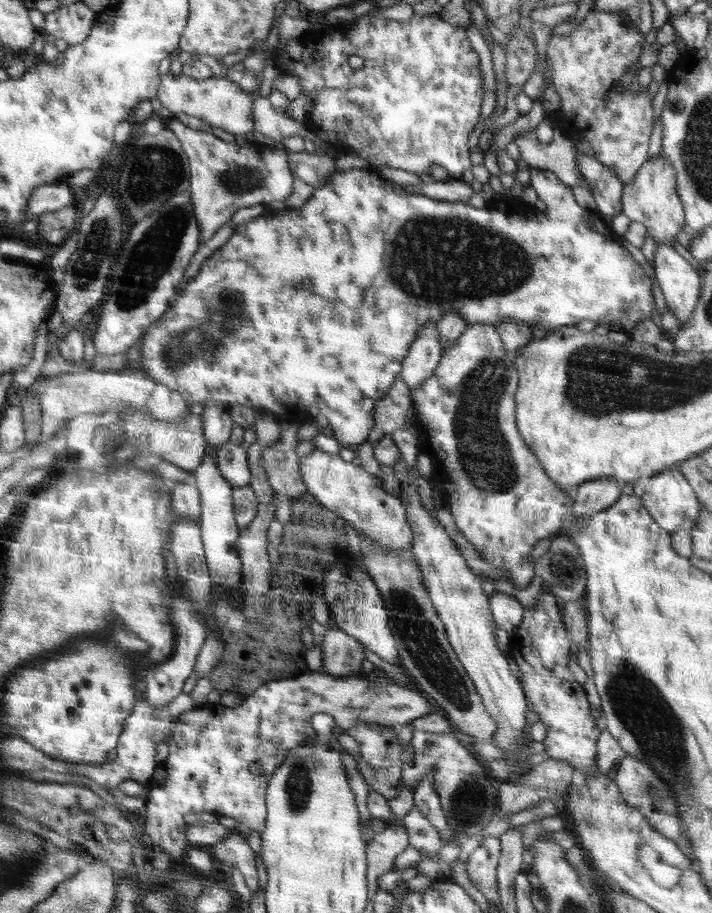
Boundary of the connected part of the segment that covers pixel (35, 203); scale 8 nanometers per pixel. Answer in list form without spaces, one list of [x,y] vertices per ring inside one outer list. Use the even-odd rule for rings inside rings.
[[[48,184],[38,187],[29,202],[30,220],[41,214],[72,204],[72,190],[68,184]]]

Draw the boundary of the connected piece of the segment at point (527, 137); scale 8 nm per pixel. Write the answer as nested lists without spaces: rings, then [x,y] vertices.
[[[556,127],[553,140],[548,143],[538,141],[534,129],[521,130],[513,139],[518,146],[521,159],[530,168],[540,168],[554,173],[564,184],[586,186],[588,181],[579,168],[574,138]]]

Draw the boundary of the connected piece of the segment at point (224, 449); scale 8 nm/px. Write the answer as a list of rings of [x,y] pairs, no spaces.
[[[228,441],[214,447],[214,462],[220,474],[234,487],[250,484],[251,472],[247,463],[247,451]]]

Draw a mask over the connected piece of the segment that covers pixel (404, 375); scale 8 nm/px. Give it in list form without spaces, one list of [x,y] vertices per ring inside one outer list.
[[[430,322],[417,333],[402,364],[401,378],[410,391],[422,387],[434,373],[442,352],[438,342],[438,322]]]

